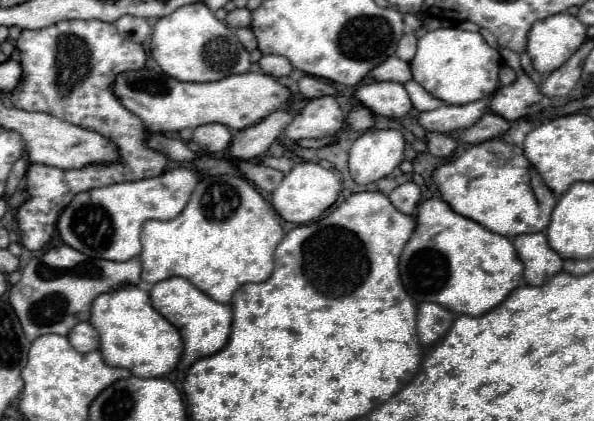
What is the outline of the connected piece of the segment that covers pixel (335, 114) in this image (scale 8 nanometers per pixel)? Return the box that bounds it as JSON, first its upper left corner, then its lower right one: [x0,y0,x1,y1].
[285,97,345,141]

